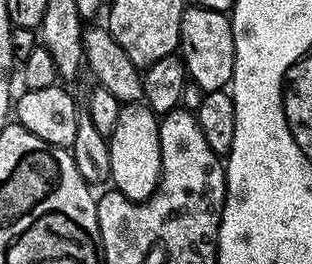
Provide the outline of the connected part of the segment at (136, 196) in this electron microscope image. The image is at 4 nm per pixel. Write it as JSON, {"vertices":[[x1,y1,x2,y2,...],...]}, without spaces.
{"vertices":[[145,101,128,103,120,108,116,128,112,128,108,136,111,158,109,181,113,189,133,202,145,202,152,197,162,175,159,121,159,115]]}

